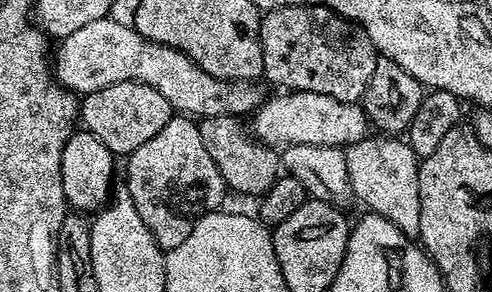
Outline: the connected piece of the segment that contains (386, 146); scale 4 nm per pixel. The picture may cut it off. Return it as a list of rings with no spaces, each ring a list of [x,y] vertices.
[[[369,135],[364,140],[347,146],[344,149],[346,171],[352,187],[352,196],[361,201],[365,210],[378,213],[390,219],[394,227],[398,227],[410,239],[420,236],[420,220],[422,219],[422,203],[418,203],[418,171],[420,161],[416,152],[408,146],[407,140],[397,139],[392,135]]]

